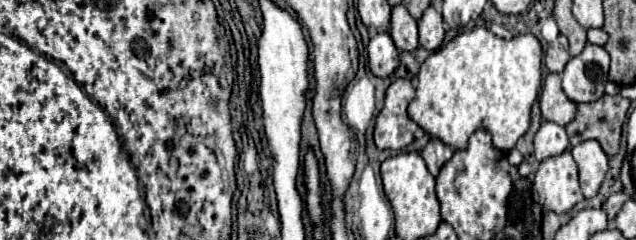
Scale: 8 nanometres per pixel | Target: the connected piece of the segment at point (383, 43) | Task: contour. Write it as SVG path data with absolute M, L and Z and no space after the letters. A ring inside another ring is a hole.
M378 32L370 38L368 44L368 64L372 74L386 78L398 68L400 56L388 32Z

